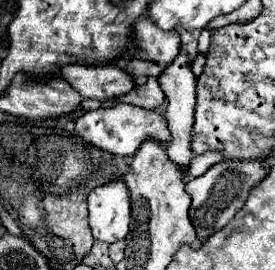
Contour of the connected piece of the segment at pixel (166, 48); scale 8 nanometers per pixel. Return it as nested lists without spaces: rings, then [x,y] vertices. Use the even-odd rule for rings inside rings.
[[[140,17],[136,21],[136,39],[146,59],[156,61],[160,67],[166,67],[180,51],[178,31],[164,31],[150,17]]]

